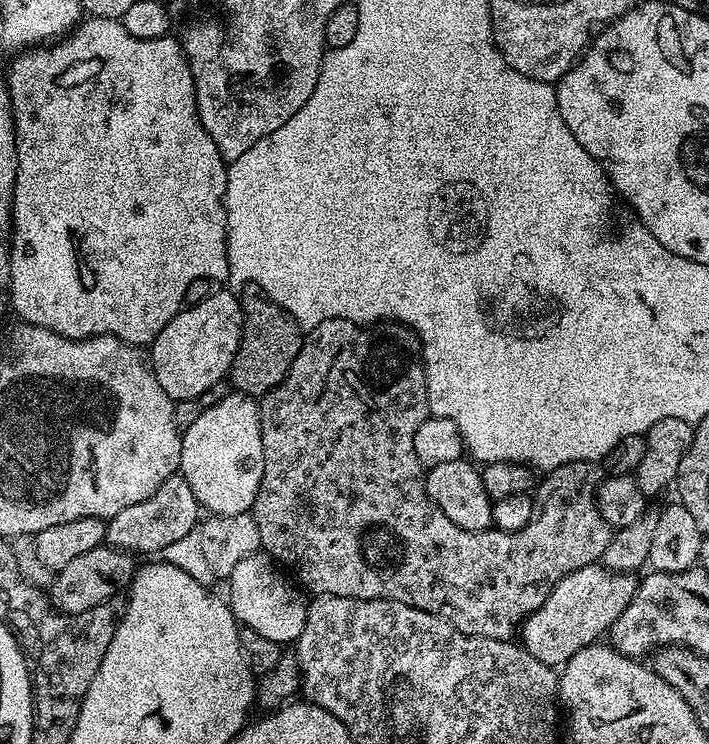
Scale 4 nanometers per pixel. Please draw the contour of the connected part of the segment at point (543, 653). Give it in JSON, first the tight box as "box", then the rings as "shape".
{"box":[522,563,638,669],"shape":[[[599,563],[582,566],[582,570],[574,570],[574,574],[566,574],[554,590],[550,590],[550,598],[534,614],[530,614],[522,625],[522,647],[538,662],[559,669],[578,650],[597,643],[600,636],[607,633],[618,622],[618,614],[626,610],[630,598],[634,598],[638,580],[627,572],[612,572]]]}

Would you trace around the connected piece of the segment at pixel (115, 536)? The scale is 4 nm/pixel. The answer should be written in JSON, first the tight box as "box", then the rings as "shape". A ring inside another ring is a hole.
{"box":[104,474,202,554],"shape":[[[177,474],[166,478],[166,482],[162,482],[162,486],[158,486],[158,490],[150,498],[134,502],[134,506],[126,506],[126,510],[118,510],[118,514],[107,521],[108,529],[104,538],[107,547],[119,548],[121,552],[162,554],[166,546],[178,542],[178,538],[197,531],[201,520],[202,509],[198,498],[194,498],[194,490],[190,490],[190,482]]]}

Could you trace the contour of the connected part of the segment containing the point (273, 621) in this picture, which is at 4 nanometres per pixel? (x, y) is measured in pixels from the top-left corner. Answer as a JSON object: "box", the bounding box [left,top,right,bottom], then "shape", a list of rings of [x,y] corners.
{"box":[226,554,308,646],"shape":[[[267,554],[242,558],[242,562],[238,562],[238,566],[234,566],[234,570],[226,577],[228,584],[226,603],[232,609],[237,621],[245,628],[258,630],[258,634],[282,646],[291,645],[299,638],[302,626],[306,626],[308,613],[308,604],[300,597],[301,589],[287,578],[289,579]]]}

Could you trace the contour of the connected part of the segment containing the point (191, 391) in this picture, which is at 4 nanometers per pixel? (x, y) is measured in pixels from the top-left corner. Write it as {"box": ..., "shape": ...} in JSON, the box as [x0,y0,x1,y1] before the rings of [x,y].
{"box":[150,291,242,402],"shape":[[[235,291],[212,292],[201,298],[197,304],[189,303],[179,314],[170,318],[166,326],[152,339],[150,363],[158,386],[166,390],[173,402],[196,400],[206,390],[217,387],[220,379],[227,377],[232,370],[234,354],[242,338],[242,310],[240,297]]]}

